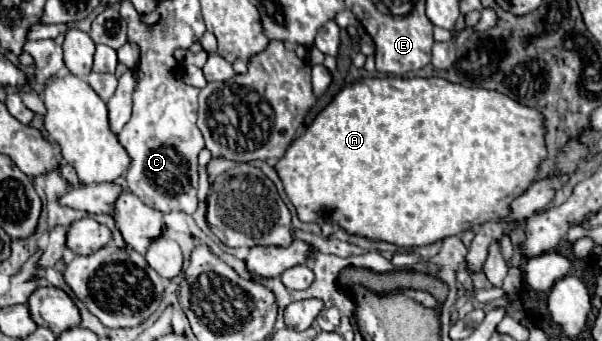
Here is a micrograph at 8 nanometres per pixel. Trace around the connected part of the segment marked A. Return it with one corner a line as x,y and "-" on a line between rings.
384,76
384,78
362,78
354,84
344,86
334,100
314,118
314,122
306,128
302,136
298,136
284,156
276,162
274,170
278,172
284,192
288,200
294,204
298,218
302,222
336,222
342,230
348,234
364,236
370,240
384,240
390,244
396,244
400,248
416,248
416,246
428,246
434,242
440,242
448,236
456,236
464,230
470,230
474,226
480,226
490,220
498,220
508,214
508,206
514,198
518,198
526,188
534,182
540,162
546,158
546,146
544,146
544,126
542,116
528,108
518,104
506,94
500,94
496,90
484,90
484,88
464,88
460,84
452,84
444,78
400,78
400,76

